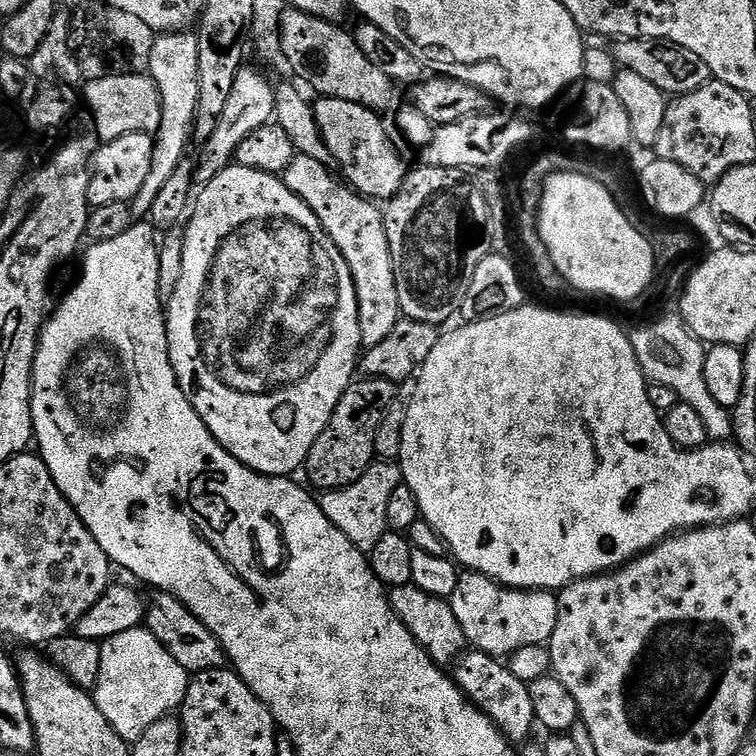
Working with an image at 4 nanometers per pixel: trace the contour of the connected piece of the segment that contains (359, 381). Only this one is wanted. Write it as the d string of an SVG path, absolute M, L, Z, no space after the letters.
M373 376L353 379L351 386L342 394L326 430L318 434L318 442L314 442L308 455L307 483L313 489L329 492L335 488L345 488L366 474L366 470L377 459L376 435L380 424L390 406L397 403L396 388L393 381Z

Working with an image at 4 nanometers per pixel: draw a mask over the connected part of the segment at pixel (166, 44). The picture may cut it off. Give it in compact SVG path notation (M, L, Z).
M195 31L165 32L157 35L146 62L146 72L160 88L161 125L154 133L154 162L150 162L150 174L138 194L130 201L133 217L147 217L158 192L166 188L166 184L177 179L180 163L184 160L184 151L188 148L188 139L193 139L196 114L199 112L198 90L200 74L198 72L199 35Z

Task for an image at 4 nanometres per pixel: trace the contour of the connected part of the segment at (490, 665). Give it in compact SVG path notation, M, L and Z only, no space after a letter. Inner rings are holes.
M465 651L464 655L455 661L455 668L456 685L464 691L464 695L496 723L500 733L512 741L513 745L523 745L529 739L527 736L531 734L532 728L537 727L534 702L530 702L528 685L510 674L503 659L487 656L485 652Z

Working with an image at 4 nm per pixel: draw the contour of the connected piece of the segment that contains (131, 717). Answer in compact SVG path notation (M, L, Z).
M147 626L126 630L126 634L114 634L114 638L100 644L100 653L102 666L98 670L94 699L106 722L114 726L114 734L131 746L154 722L173 715L184 703L190 674L178 666L178 658L154 638Z

